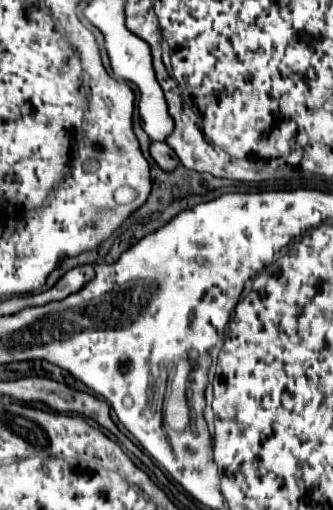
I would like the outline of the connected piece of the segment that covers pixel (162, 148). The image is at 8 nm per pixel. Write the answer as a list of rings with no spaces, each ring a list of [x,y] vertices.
[[[153,143],[151,145],[151,157],[157,161],[157,165],[163,171],[173,171],[179,167],[179,159],[175,157],[173,149],[167,143]]]

